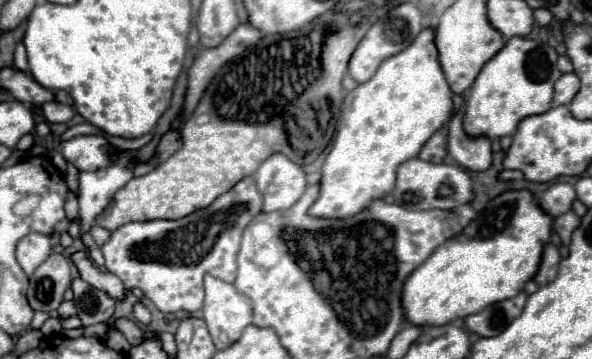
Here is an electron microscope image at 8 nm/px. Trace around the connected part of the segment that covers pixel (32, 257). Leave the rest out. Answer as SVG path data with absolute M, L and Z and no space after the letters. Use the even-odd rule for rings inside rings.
M29 233L17 243L17 261L27 277L31 277L35 267L39 267L49 255L51 255L51 241L47 235Z

